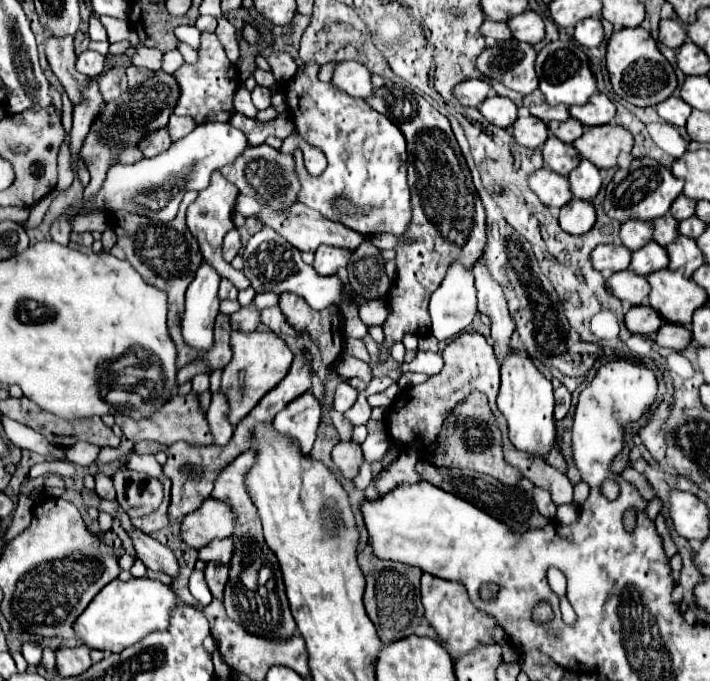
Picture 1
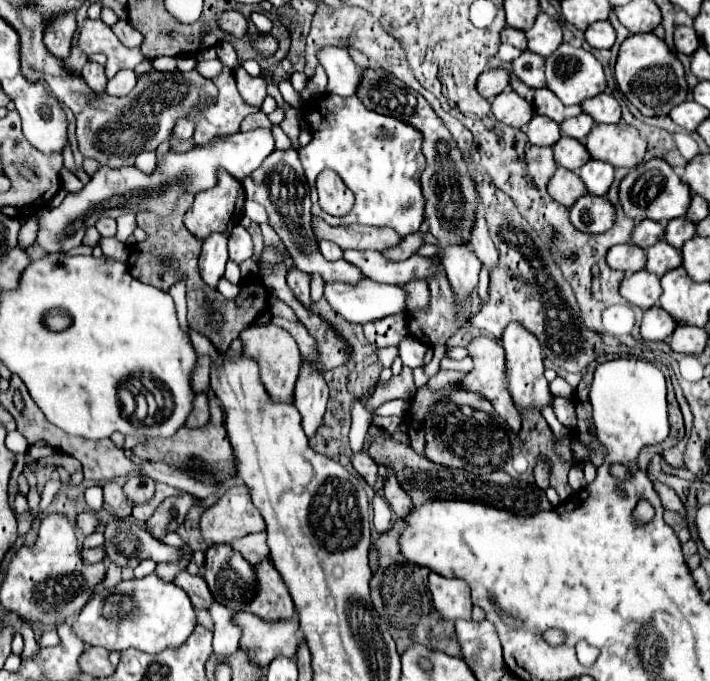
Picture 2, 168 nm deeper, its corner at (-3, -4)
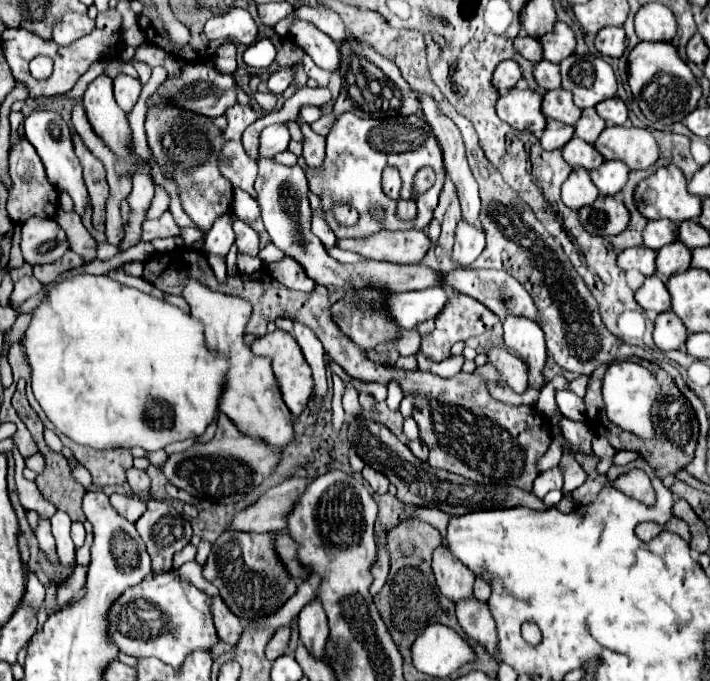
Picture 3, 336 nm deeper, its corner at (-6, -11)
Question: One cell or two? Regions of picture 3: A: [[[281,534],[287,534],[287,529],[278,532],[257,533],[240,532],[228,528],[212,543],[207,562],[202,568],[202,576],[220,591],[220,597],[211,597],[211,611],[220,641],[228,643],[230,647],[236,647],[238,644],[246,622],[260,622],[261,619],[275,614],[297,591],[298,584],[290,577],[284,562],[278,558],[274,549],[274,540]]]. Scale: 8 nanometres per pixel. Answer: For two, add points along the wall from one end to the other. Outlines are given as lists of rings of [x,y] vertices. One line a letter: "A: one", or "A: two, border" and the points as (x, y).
A: two, border (220, 596), (225, 605), (245, 622)

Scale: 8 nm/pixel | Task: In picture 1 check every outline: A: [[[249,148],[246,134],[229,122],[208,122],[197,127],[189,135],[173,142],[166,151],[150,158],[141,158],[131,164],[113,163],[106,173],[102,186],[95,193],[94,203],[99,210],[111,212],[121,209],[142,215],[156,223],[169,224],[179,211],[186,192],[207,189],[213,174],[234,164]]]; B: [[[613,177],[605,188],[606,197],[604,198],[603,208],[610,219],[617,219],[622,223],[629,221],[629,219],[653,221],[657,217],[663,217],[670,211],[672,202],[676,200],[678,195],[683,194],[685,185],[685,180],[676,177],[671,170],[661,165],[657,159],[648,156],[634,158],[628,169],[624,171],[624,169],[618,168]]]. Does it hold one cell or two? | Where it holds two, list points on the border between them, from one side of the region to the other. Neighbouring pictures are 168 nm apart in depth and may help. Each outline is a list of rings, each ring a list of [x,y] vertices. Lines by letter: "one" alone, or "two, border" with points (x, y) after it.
A: one
B: one

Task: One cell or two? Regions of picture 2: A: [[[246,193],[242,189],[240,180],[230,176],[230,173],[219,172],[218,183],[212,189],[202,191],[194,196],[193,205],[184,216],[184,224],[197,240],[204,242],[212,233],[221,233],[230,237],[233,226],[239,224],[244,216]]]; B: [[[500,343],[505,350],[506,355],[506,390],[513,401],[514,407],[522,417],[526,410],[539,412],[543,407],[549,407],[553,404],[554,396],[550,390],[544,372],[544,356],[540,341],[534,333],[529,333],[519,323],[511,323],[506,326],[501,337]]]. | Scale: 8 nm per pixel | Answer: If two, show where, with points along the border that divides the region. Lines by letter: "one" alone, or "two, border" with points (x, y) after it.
A: one
B: one

